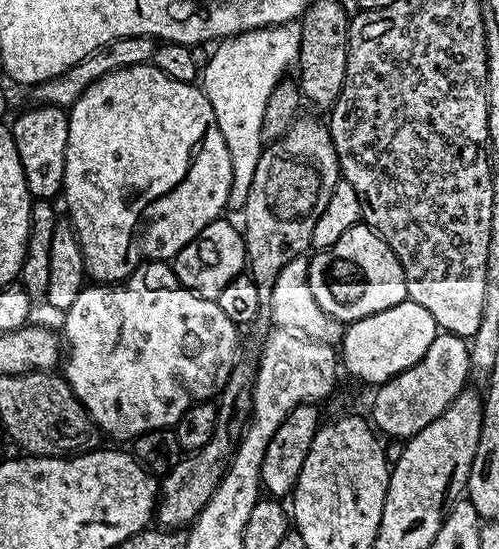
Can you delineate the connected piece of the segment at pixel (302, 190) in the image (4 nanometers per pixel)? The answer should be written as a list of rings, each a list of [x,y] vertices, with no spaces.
[[[299,116],[279,141],[273,142],[260,155],[256,171],[252,175],[252,187],[248,191],[244,210],[244,236],[248,272],[258,284],[262,298],[269,298],[270,289],[276,283],[276,275],[280,275],[282,268],[292,259],[303,256],[311,248],[312,227],[316,227],[316,219],[320,219],[324,207],[328,207],[328,199],[332,199],[332,190],[336,188],[338,180],[338,156],[330,138],[329,128],[323,122],[321,125],[314,117]]]

